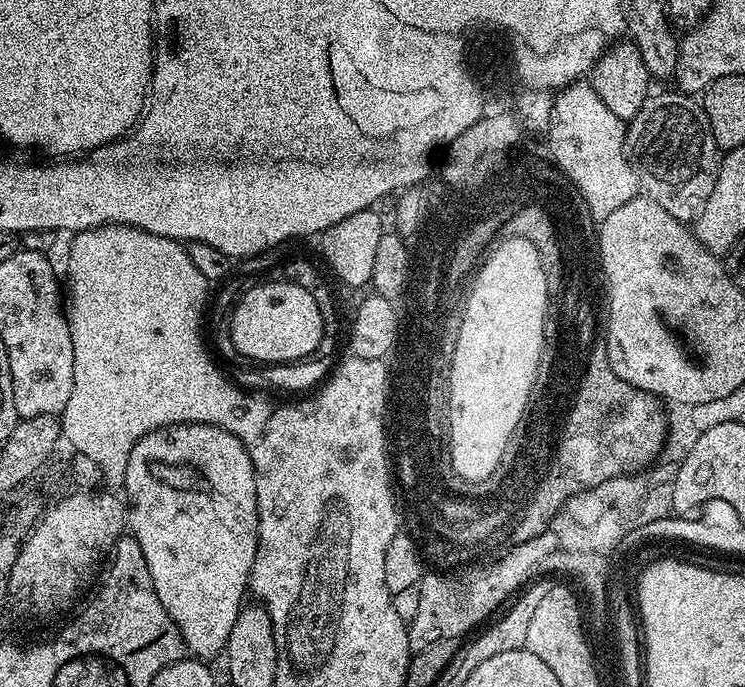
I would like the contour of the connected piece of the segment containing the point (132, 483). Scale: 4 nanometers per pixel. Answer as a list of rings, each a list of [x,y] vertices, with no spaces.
[[[171,424],[169,428],[147,432],[134,446],[134,450],[130,450],[122,492],[130,509],[130,534],[138,542],[138,546],[142,546],[142,556],[146,558],[146,566],[150,566],[150,578],[154,578],[154,594],[158,594],[158,602],[166,606],[166,614],[170,614],[170,618],[178,626],[185,649],[193,657],[205,662],[211,661],[211,656],[216,656],[219,652],[221,655],[228,647],[230,630],[234,630],[234,622],[245,603],[250,570],[254,566],[254,554],[258,550],[258,498],[249,445],[213,424]]]

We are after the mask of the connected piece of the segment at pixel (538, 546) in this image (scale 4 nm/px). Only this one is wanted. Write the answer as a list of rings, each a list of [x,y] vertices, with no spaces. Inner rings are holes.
[[[544,531],[529,541],[509,547],[503,553],[505,556],[498,557],[493,564],[480,564],[477,568],[466,569],[465,572],[425,571],[414,592],[416,609],[412,612],[412,620],[410,616],[407,621],[410,650],[417,652],[441,638],[459,641],[473,630],[479,629],[493,614],[499,613],[537,575],[540,563],[556,552],[560,536],[553,532]]]

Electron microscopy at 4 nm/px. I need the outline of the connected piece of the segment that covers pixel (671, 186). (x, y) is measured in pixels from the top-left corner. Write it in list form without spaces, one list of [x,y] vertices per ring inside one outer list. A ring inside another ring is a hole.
[[[679,90],[671,91],[646,97],[638,114],[627,121],[624,147],[639,191],[676,220],[692,222],[714,190],[718,149],[703,103]]]

